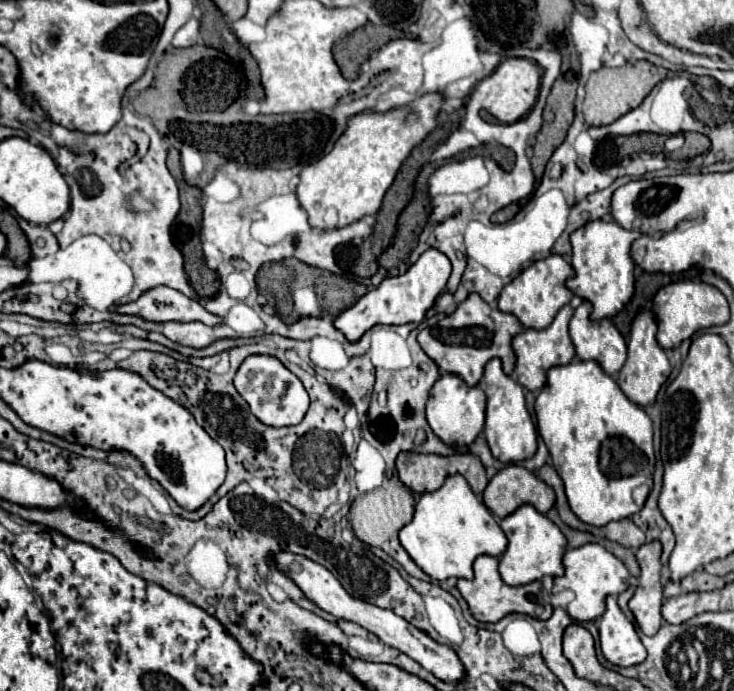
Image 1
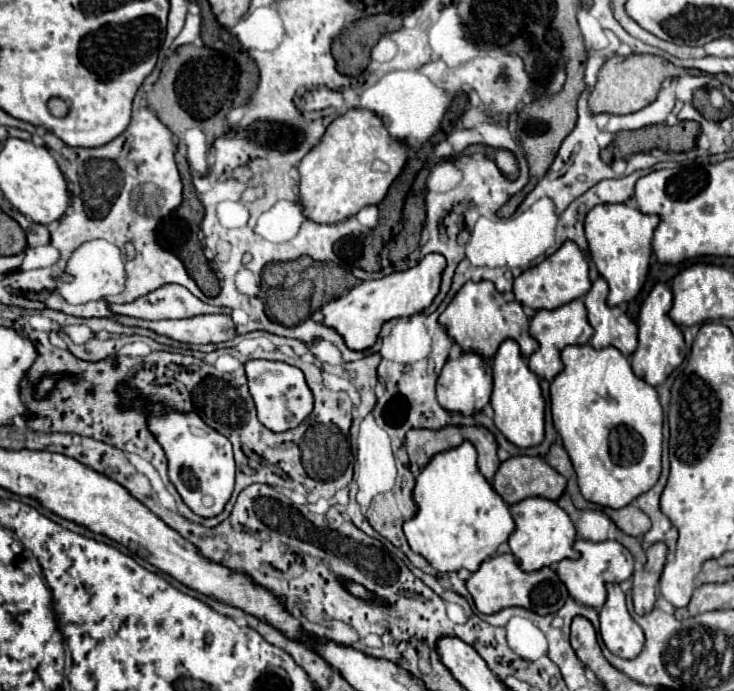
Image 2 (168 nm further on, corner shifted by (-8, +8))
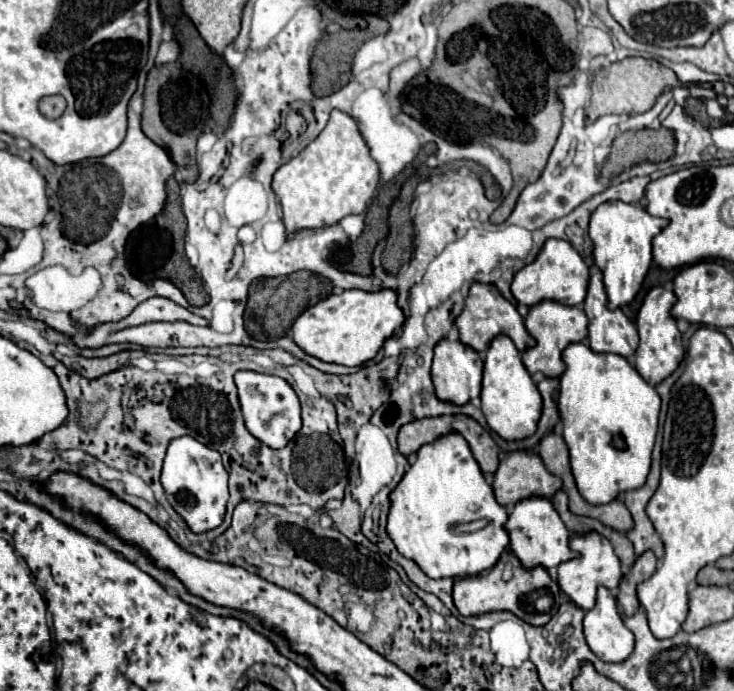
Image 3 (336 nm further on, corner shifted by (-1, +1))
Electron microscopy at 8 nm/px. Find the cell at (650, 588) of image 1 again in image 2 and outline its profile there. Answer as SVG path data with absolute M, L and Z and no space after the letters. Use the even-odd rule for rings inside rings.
M657 542L647 548L647 562L645 566L633 574L633 606L637 614L647 614L655 606L655 592L657 582L661 578L661 570L665 566L667 546Z

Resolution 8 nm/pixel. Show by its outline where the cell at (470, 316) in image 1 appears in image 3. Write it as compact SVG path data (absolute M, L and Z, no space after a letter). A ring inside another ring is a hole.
M472 283L468 297L464 301L464 309L462 313L456 317L456 327L460 333L460 341L468 347L472 347L474 351L486 351L490 341L498 335L506 335L514 341L516 349L520 353L524 353L526 349L534 347L536 341L530 337L530 333L524 327L524 319L520 317L520 313L516 311L516 307L512 303L508 303L494 285L484 285L484 283Z

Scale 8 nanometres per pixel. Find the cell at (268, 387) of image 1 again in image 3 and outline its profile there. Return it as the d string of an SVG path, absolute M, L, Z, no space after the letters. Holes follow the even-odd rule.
M238 371L234 375L234 381L238 387L238 397L240 397L240 405L242 405L248 431L258 441L262 441L264 445L272 449L284 447L302 427L300 401L298 401L296 391L290 387L290 383L280 377L254 373L254 371Z

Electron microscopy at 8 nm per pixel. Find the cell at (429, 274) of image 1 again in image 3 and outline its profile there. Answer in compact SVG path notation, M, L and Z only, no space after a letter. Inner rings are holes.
M348 289L340 295L330 295L324 301L318 301L314 307L306 309L292 325L292 339L308 355L328 363L356 367L370 361L382 347L384 339L402 327L404 319L406 315L398 307L398 291Z

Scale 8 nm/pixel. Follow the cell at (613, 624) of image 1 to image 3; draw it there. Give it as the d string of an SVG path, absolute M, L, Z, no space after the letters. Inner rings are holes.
M598 587L594 609L584 617L584 635L588 647L608 663L620 663L634 651L634 635L624 627L616 599L606 587Z

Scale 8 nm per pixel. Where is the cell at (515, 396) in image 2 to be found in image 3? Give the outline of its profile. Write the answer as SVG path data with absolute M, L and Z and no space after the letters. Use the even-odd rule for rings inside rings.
M498 335L486 351L480 399L482 399L482 413L486 417L488 427L494 433L498 433L502 439L520 441L536 433L538 419L542 415L542 397L530 373L522 365L518 349L514 347L512 339L506 335Z

